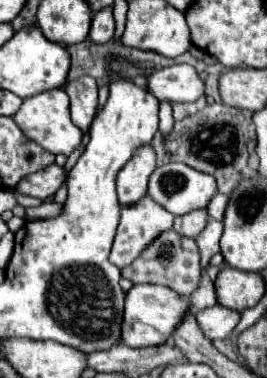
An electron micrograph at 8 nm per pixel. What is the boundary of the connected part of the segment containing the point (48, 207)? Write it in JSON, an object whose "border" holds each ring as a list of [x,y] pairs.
{"border":[[[44,202],[40,206],[34,208],[26,208],[26,220],[42,220],[42,218],[52,218],[56,214],[60,214],[62,204],[54,204],[54,202]]]}

